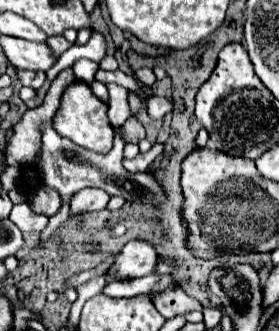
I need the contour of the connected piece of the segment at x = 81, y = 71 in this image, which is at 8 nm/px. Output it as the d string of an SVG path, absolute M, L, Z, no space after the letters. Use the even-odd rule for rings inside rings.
M79 59L72 66L75 77L88 84L90 84L90 81L92 81L92 79L94 79L93 75L98 70L98 68L99 67L96 63L88 59ZM90 73L93 73L93 75L90 75Z

